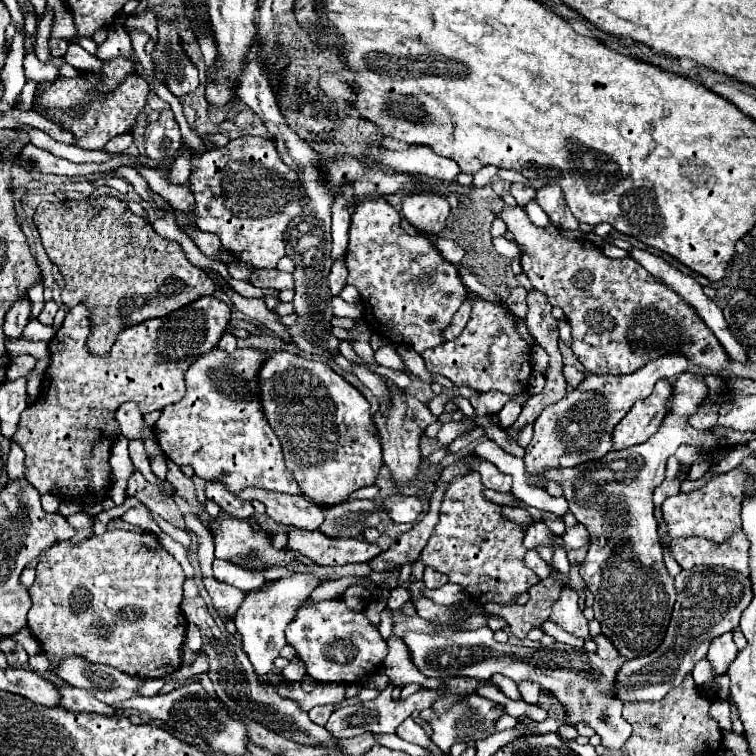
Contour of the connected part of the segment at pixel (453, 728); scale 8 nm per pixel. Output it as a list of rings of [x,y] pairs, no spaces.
[[[473,694],[467,702],[457,704],[457,706],[455,706],[451,712],[447,712],[447,714],[435,714],[433,710],[423,710],[423,712],[421,712],[421,718],[427,720],[427,722],[431,724],[431,728],[433,728],[431,740],[439,746],[439,750],[441,750],[443,754],[449,754],[449,748],[451,748],[455,742],[473,744],[473,742],[479,742],[479,740],[487,738],[487,736],[493,732],[493,722],[495,722],[495,718],[499,718],[501,714],[503,714],[503,706],[493,704],[491,700]]]

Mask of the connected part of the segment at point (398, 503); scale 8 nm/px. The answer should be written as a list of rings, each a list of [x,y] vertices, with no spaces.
[[[391,496],[385,498],[383,508],[389,510],[395,522],[415,522],[417,516],[423,512],[423,502],[417,496]]]

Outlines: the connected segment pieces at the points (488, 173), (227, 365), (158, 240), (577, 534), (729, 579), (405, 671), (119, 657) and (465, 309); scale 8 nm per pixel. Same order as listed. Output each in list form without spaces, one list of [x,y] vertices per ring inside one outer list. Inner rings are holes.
[[[495,166],[481,168],[481,170],[479,170],[479,172],[473,176],[473,186],[479,186],[479,188],[483,188],[483,186],[491,184],[495,176],[497,176],[497,168],[495,168]]]
[[[217,348],[209,350],[189,366],[185,372],[187,392],[183,400],[163,408],[153,432],[169,460],[179,466],[191,466],[203,480],[223,482],[233,494],[247,486],[299,494],[301,490],[293,474],[289,474],[283,464],[281,442],[267,424],[257,402],[255,370],[259,370],[259,362],[263,362],[263,352],[249,348],[231,354],[223,354],[223,350]],[[211,370],[231,374],[231,392],[227,386],[221,388],[221,384],[217,384],[219,380],[213,378]]]
[[[97,196],[87,200],[65,200],[65,202],[41,202],[35,210],[33,222],[41,234],[41,242],[47,250],[49,260],[59,268],[65,280],[61,300],[73,308],[85,304],[91,320],[91,334],[87,338],[87,350],[93,356],[109,356],[117,336],[133,324],[141,324],[151,318],[167,316],[169,312],[193,302],[203,294],[215,292],[215,282],[201,270],[195,268],[179,242],[171,242],[159,236],[151,222],[135,216],[125,200],[117,196]]]
[[[575,524],[573,528],[567,528],[567,530],[565,530],[563,542],[565,542],[565,546],[571,548],[571,550],[583,548],[583,546],[587,546],[587,542],[589,542],[589,530],[587,530],[583,524]]]
[[[695,566],[695,570],[683,570],[675,578],[675,588],[677,602],[661,646],[649,656],[627,660],[623,670],[619,670],[619,686],[615,686],[615,694],[619,694],[619,700],[623,702],[653,702],[663,698],[673,686],[679,686],[685,674],[691,672],[701,658],[705,658],[711,640],[739,626],[741,612],[753,598],[751,582],[723,566]]]
[[[391,634],[389,640],[387,640],[387,644],[389,644],[389,654],[387,654],[381,670],[383,670],[383,674],[389,676],[389,680],[391,680],[395,686],[405,686],[405,684],[419,684],[421,688],[439,688],[439,686],[443,686],[443,682],[445,682],[447,678],[437,680],[437,678],[429,678],[429,676],[421,674],[421,670],[411,662],[411,654],[409,654],[407,646],[403,646],[403,640],[401,640],[401,638],[397,638],[395,634]]]
[[[115,528],[103,536],[91,536],[79,542],[79,546],[59,542],[39,558],[35,584],[29,588],[33,606],[27,626],[47,654],[51,672],[55,672],[65,658],[79,656],[93,664],[113,666],[131,676],[165,678],[181,666],[181,648],[187,632],[187,618],[181,612],[185,580],[179,562],[151,532],[139,536],[139,532]]]
[[[465,300],[465,302],[461,304],[461,308],[457,310],[457,314],[455,314],[455,316],[453,316],[453,320],[451,320],[451,326],[449,326],[449,328],[447,328],[447,332],[445,332],[445,338],[447,338],[447,340],[455,340],[455,338],[463,332],[465,324],[469,322],[471,306],[473,306],[473,302],[471,302],[471,300]]]

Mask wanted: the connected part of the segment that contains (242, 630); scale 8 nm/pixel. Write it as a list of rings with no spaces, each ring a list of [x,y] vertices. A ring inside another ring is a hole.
[[[293,572],[279,580],[265,580],[263,586],[249,590],[235,614],[235,626],[237,632],[243,638],[243,648],[247,656],[251,658],[251,664],[255,666],[257,674],[263,674],[267,678],[267,672],[273,666],[273,660],[279,656],[279,650],[285,646],[285,628],[295,618],[295,612],[305,604],[309,594],[321,586],[325,580],[315,578],[307,572]]]

